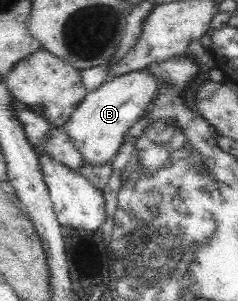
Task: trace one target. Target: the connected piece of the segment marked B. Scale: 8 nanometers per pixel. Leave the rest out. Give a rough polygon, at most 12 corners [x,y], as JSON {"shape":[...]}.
{"shape":[[135,70],[85,95],[63,127],[87,163],[117,156],[159,79]]}

